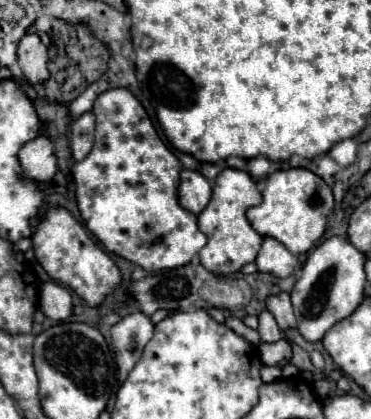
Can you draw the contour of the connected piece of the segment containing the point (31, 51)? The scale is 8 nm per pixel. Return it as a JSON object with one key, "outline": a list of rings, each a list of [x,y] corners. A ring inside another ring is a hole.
{"outline":[[[27,32],[21,38],[17,54],[19,54],[21,72],[29,82],[45,82],[49,78],[47,46],[41,42],[41,38],[35,32]]]}

